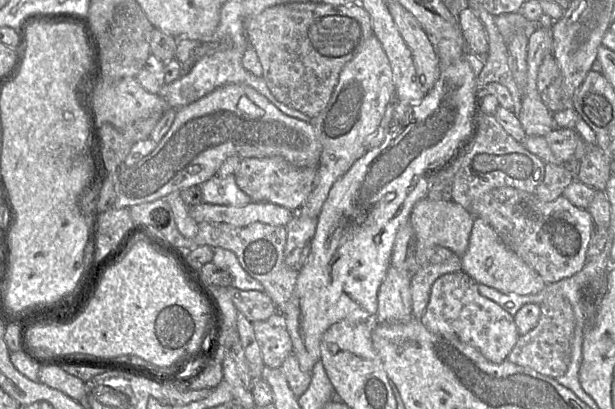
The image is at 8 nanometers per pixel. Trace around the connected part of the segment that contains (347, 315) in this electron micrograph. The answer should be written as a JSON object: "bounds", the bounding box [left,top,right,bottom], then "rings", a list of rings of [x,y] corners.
{"bounds":[277,57,477,373],"rings":[[[464,57],[449,65],[440,60],[440,75],[433,88],[425,94],[418,104],[404,104],[397,101],[385,140],[380,146],[367,150],[365,154],[356,160],[350,169],[332,186],[327,200],[318,216],[316,231],[311,240],[310,254],[305,264],[301,266],[298,271],[294,290],[287,302],[282,306],[277,306],[278,312],[284,316],[287,325],[287,330],[293,344],[292,353],[297,357],[304,371],[311,373],[314,365],[319,362],[322,336],[332,325],[338,322],[373,322],[378,307],[377,296],[379,288],[387,274],[388,268],[391,266],[391,255],[400,227],[409,221],[410,214],[418,201],[426,197],[432,177],[453,160],[461,151],[462,147],[466,145],[472,132],[473,113],[475,111],[477,112],[476,77],[470,64]]]}

